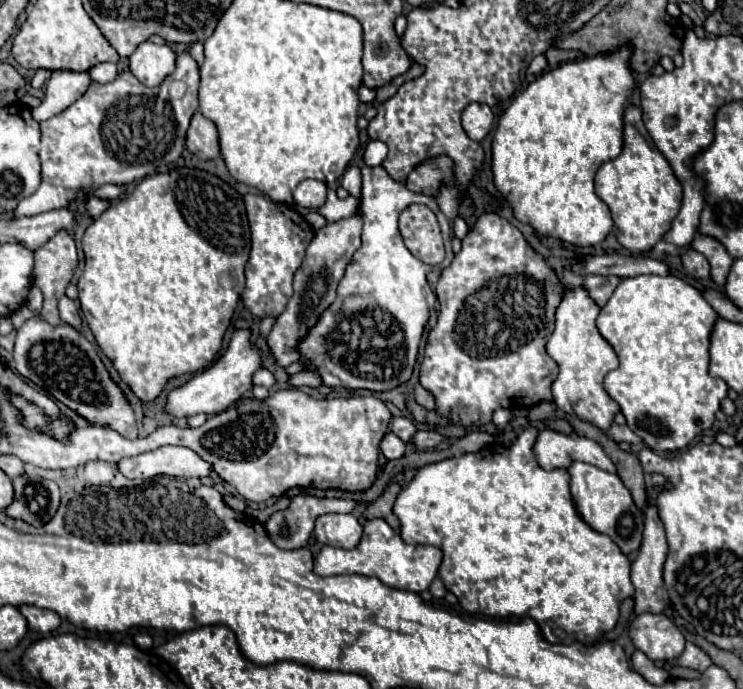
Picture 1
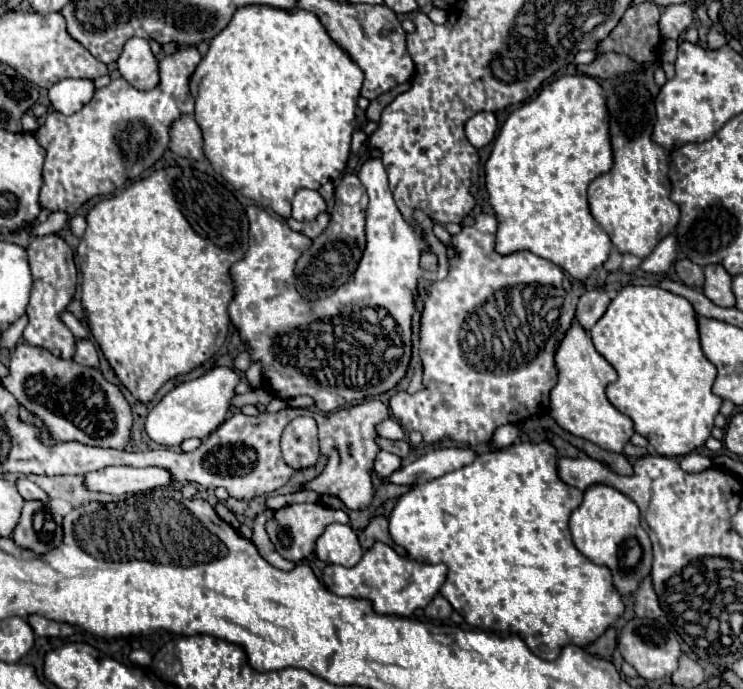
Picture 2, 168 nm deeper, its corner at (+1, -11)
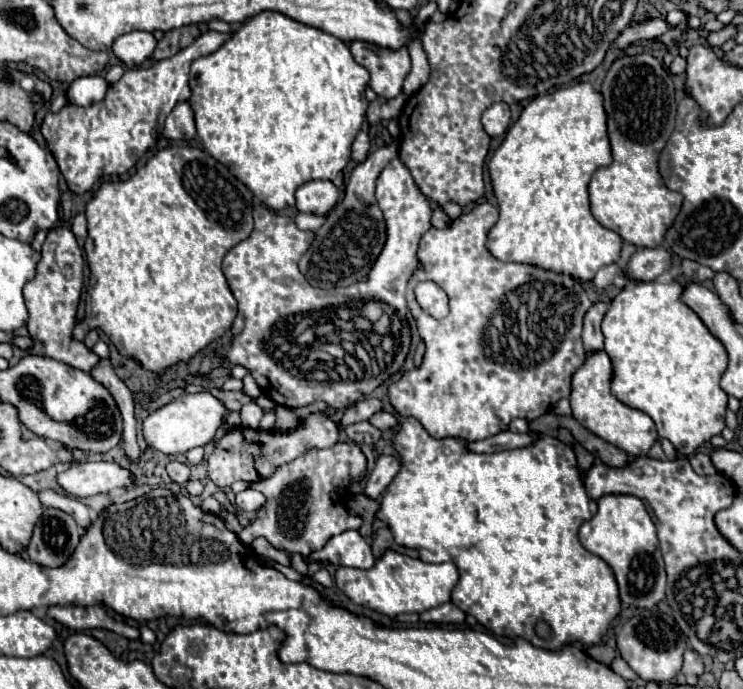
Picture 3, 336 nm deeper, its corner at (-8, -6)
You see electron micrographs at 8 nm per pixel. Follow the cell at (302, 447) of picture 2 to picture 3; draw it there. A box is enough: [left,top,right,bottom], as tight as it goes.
[238,443,366,557]

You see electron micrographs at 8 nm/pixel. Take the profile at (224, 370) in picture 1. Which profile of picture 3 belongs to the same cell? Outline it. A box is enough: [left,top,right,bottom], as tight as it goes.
[142,393,226,457]

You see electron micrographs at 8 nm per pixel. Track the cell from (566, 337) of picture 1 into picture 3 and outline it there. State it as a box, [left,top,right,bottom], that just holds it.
[570,351,658,457]

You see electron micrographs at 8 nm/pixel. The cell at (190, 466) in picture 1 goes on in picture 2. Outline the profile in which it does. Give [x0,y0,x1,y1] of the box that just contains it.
[85,466,173,494]

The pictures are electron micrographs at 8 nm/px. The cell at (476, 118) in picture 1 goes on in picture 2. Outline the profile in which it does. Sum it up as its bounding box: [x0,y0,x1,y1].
[465,112,497,148]

